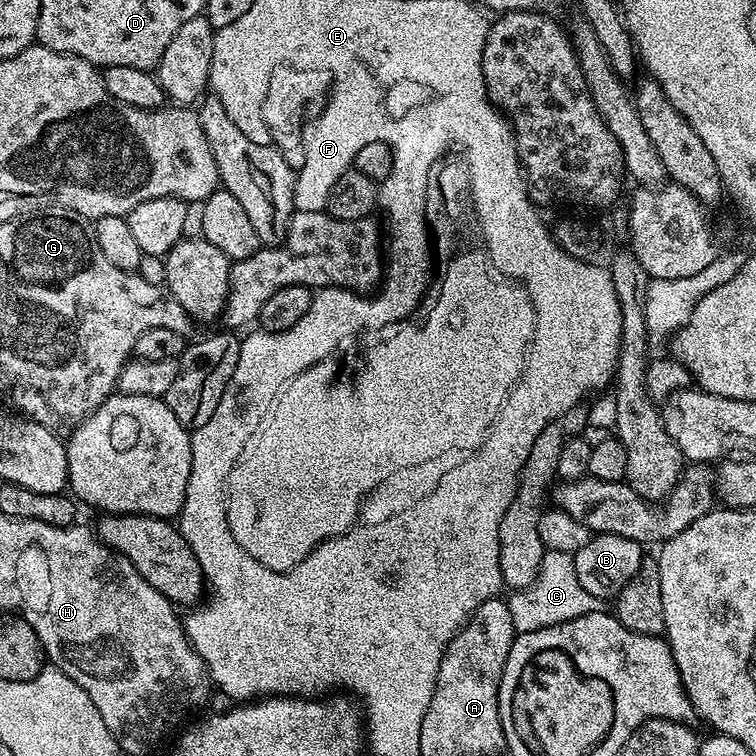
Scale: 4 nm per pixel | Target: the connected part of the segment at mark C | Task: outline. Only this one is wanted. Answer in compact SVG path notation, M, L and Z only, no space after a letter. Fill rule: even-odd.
M545 551L538 578L534 578L530 586L515 589L507 597L507 601L510 618L514 621L517 633L558 626L562 622L582 618L582 614L594 614L602 608L602 602L594 598L594 594L582 590L582 582L578 582L578 573L574 570L574 555L571 552Z

